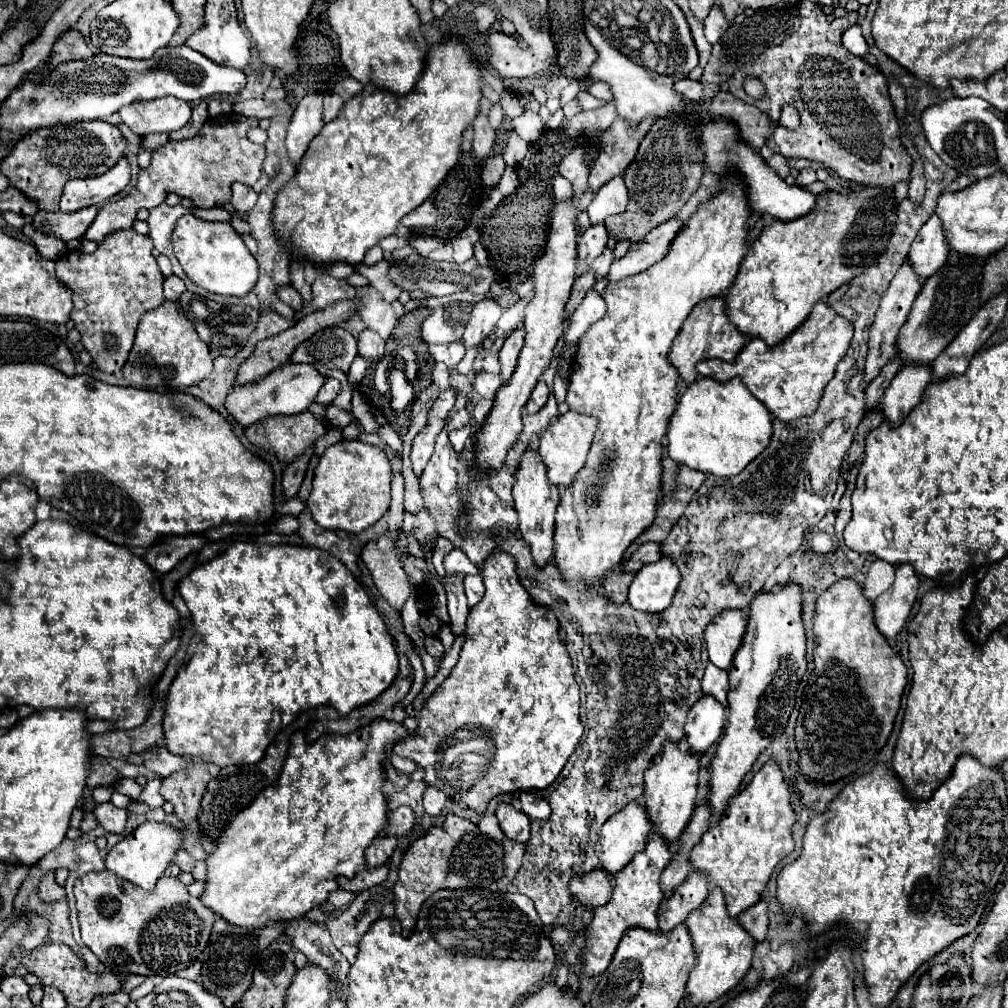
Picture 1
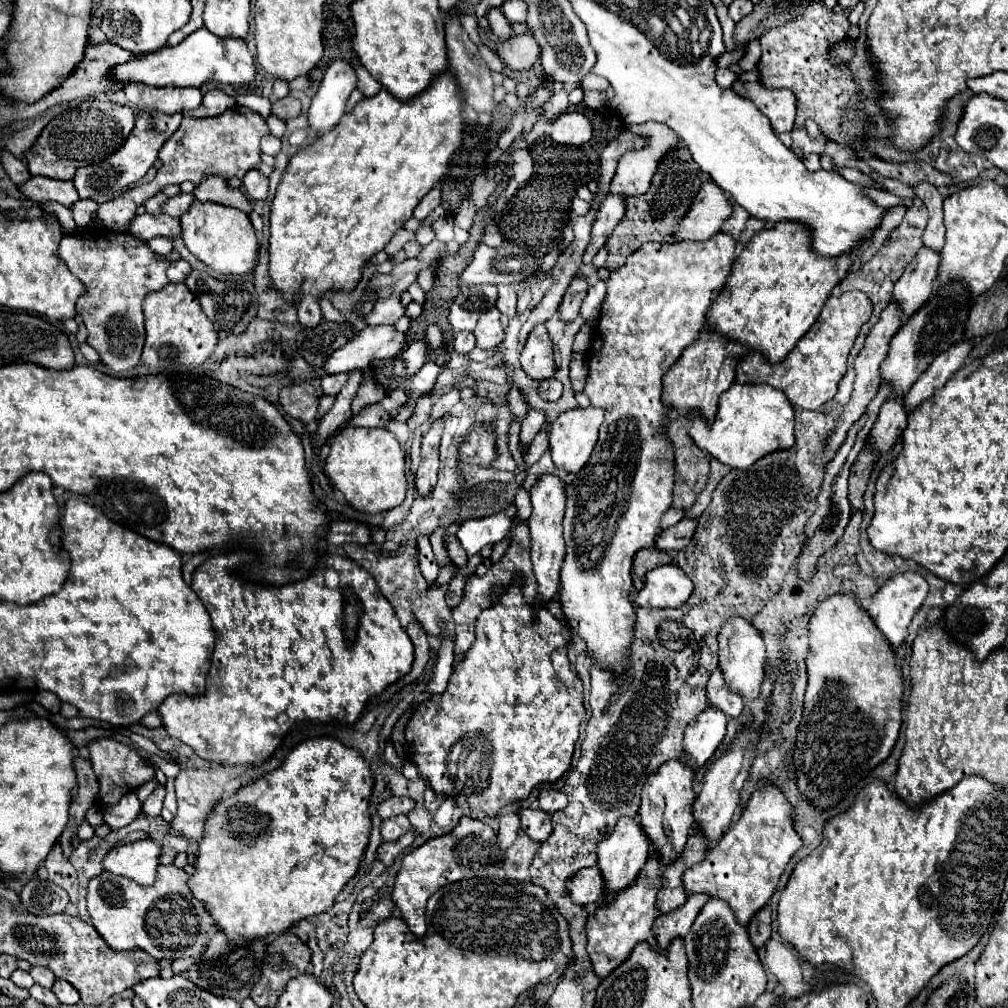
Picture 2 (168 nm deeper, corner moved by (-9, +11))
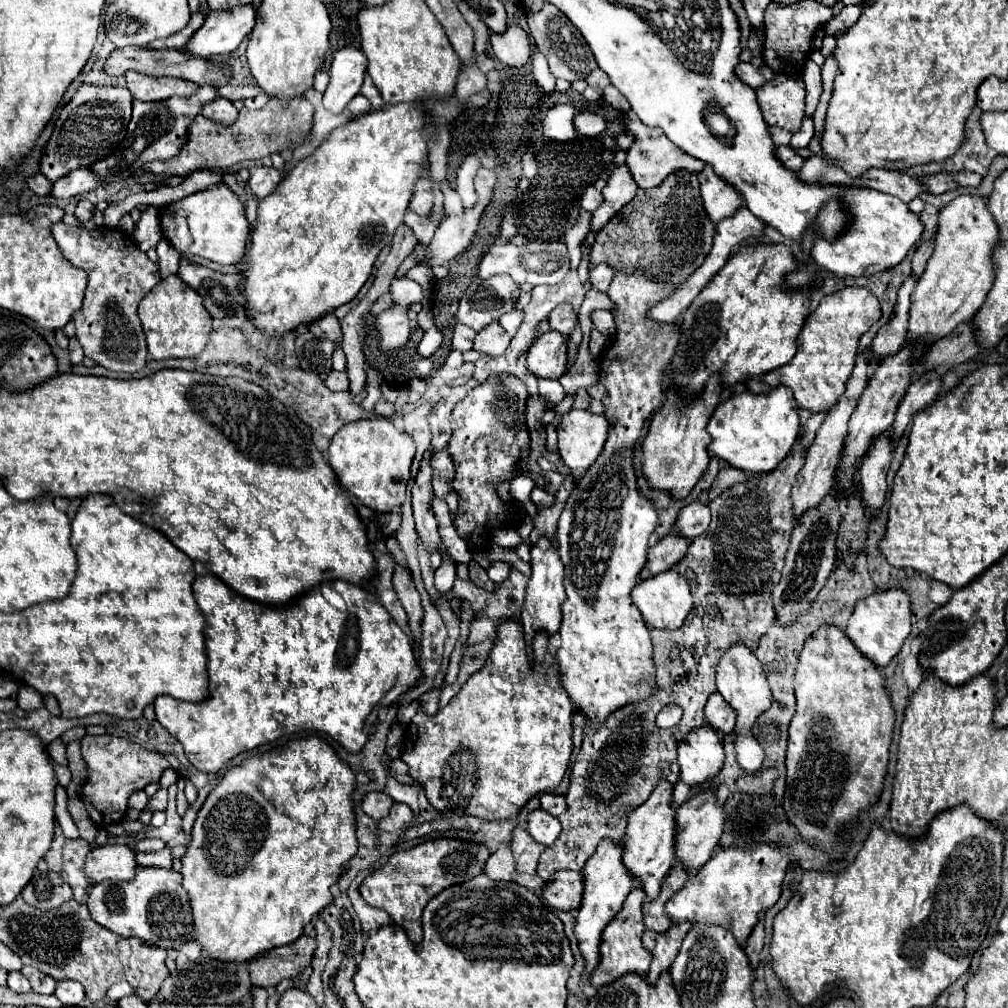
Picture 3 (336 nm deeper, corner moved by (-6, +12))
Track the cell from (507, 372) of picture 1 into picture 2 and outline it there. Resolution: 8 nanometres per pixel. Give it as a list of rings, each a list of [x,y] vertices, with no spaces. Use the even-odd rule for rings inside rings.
[[[538,324],[530,332],[526,346],[522,348],[522,354],[520,354],[520,364],[532,380],[546,380],[554,376],[556,372],[554,350],[552,350],[552,340],[544,324]]]

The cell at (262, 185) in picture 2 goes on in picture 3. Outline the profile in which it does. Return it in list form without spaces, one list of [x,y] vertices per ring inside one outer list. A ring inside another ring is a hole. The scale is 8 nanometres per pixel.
[[[251,165],[249,167],[249,189],[257,199],[263,199],[275,191],[275,185],[281,181],[281,175],[275,167]]]

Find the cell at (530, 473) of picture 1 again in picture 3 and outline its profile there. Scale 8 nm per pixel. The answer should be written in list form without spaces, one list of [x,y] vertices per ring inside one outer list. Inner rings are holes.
[[[541,535],[537,539],[537,543],[531,547],[531,579],[527,585],[527,595],[525,595],[525,603],[523,603],[523,611],[521,611],[521,625],[525,629],[525,643],[527,643],[529,655],[531,655],[531,641],[533,641],[535,631],[545,629],[549,635],[559,631],[561,603],[565,599],[563,571],[565,571],[565,567],[561,563],[559,549],[547,535]]]

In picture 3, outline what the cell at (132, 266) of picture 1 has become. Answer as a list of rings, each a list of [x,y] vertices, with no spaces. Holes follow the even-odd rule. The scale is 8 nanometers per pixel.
[[[55,223],[51,231],[63,257],[71,265],[83,269],[89,277],[83,307],[73,315],[77,325],[77,339],[85,357],[91,357],[97,365],[111,371],[139,371],[149,357],[145,347],[145,333],[137,317],[137,305],[161,281],[157,263],[149,261],[147,255],[135,245],[135,241],[117,229],[99,227],[87,231],[83,227]]]

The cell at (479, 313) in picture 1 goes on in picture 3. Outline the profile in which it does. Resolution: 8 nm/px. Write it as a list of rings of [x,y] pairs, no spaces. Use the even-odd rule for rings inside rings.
[[[491,323],[483,331],[477,333],[473,349],[483,353],[483,355],[497,357],[497,355],[501,355],[507,349],[509,341],[511,341],[511,337],[507,335],[507,331],[499,323]]]

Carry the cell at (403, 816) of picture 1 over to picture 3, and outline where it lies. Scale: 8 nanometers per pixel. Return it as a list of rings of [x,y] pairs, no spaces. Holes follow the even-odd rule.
[[[369,793],[363,799],[363,811],[369,817],[373,817],[375,821],[383,819],[385,815],[389,815],[393,805],[395,805],[395,801],[389,795],[385,795],[385,793]]]

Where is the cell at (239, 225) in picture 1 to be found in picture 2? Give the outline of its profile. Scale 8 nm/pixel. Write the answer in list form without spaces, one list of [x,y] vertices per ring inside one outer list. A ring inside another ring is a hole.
[[[208,176],[200,186],[196,186],[194,198],[201,202],[220,202],[226,206],[234,206],[238,210],[244,210],[246,214],[252,212],[248,198],[238,188],[232,188],[228,180],[222,180],[220,176]]]

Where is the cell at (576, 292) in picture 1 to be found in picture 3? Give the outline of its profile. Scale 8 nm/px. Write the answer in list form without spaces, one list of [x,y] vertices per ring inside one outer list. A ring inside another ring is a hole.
[[[569,303],[557,305],[549,315],[549,325],[553,331],[559,331],[563,335],[569,335],[573,327],[577,325],[577,315]]]

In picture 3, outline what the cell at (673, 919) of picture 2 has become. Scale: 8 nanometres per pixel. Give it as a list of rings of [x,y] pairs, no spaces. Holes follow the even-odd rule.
[[[689,921],[683,923],[675,923],[671,925],[667,931],[657,933],[657,931],[645,931],[643,933],[643,945],[651,951],[653,959],[651,959],[651,969],[649,969],[649,983],[655,983],[657,977],[671,967],[671,963],[675,961],[675,955],[681,947],[681,941],[685,937],[685,933],[691,929]]]

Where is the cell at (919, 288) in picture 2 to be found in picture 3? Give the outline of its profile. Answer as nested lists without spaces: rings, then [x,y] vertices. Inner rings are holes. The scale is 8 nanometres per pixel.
[[[909,275],[899,289],[897,303],[889,321],[877,331],[871,343],[873,361],[885,355],[893,355],[907,341],[907,317],[909,317],[909,307],[911,307],[911,293],[915,291],[915,287],[917,287],[917,275]]]

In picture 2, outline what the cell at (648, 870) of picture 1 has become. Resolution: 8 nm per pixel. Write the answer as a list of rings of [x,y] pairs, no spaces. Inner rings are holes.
[[[652,854],[648,858],[648,862],[644,864],[644,868],[640,870],[634,884],[630,884],[626,890],[622,890],[616,896],[616,900],[602,904],[602,908],[598,908],[588,918],[588,924],[586,924],[588,946],[586,946],[586,950],[592,958],[594,972],[600,980],[606,978],[614,968],[618,968],[618,964],[622,964],[622,960],[626,960],[630,956],[630,950],[634,950],[636,944],[646,942],[652,948],[656,946],[656,940],[654,940],[650,928],[658,916],[654,902],[656,902],[656,894],[658,894],[658,886],[660,886],[660,872],[662,872],[662,864],[660,864],[658,856]]]

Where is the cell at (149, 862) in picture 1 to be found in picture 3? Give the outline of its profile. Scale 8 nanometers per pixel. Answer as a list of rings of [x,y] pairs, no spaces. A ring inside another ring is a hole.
[[[103,845],[95,847],[91,855],[87,855],[85,873],[91,883],[99,883],[103,879],[119,879],[131,881],[137,871],[135,851],[127,845]]]

